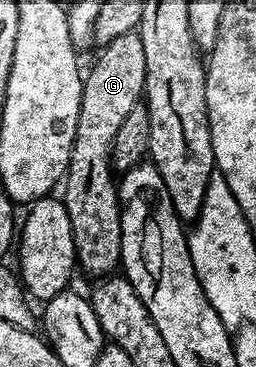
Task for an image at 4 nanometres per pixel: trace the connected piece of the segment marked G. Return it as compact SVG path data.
M136 31L119 34L115 42L104 45L100 49L101 57L93 64L93 69L86 71L81 86L81 109L77 123L77 137L71 150L69 170L63 180L63 199L69 211L73 227L73 241L77 247L76 263L93 278L104 278L118 271L121 262L121 197L119 184L115 179L113 167L113 139L123 126L123 118L131 114L131 110L142 99L145 91L145 71L147 57L143 54L143 42Z

